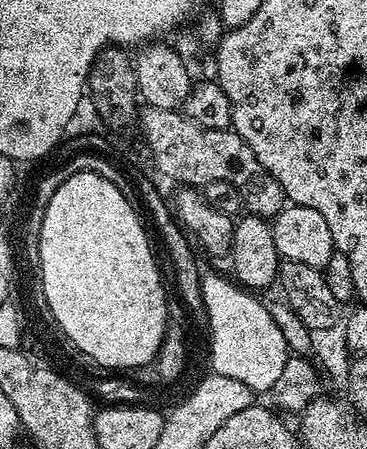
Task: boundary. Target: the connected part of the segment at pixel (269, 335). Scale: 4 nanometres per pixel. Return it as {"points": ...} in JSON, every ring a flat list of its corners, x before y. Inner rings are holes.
{"points":[[224,277,203,278,204,313,212,332,211,372,238,379,257,394,267,394,282,375,290,356,288,341,280,325,268,314,259,296]]}

